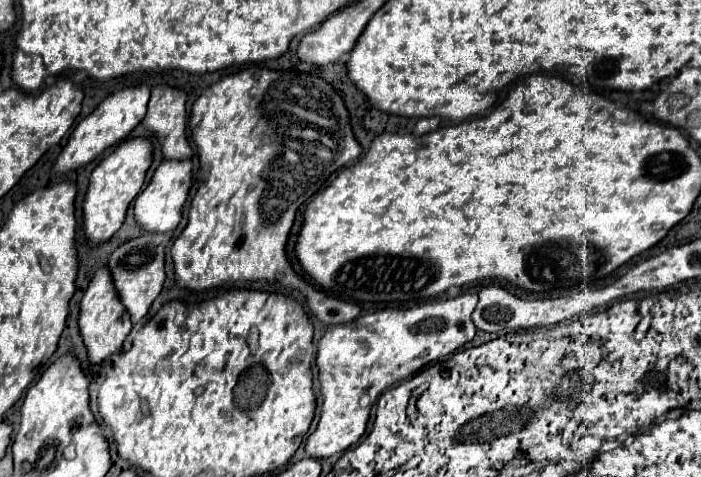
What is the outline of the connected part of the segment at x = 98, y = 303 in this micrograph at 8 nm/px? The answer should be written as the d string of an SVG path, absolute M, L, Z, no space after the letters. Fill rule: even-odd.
M108 267L98 269L96 275L92 277L92 281L82 297L82 303L80 303L78 323L80 323L80 333L82 333L82 339L84 339L84 345L88 349L88 357L92 363L100 363L106 357L110 357L112 353L122 349L122 343L132 329L132 323L130 323L130 315L128 315L124 303L120 301L118 293L116 293Z

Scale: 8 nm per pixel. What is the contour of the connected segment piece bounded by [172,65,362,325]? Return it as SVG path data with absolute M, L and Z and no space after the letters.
M248 65L238 73L226 75L222 77L218 83L212 83L192 105L192 115L190 115L190 129L192 129L192 139L196 143L198 155L200 155L200 169L198 169L198 179L200 179L200 187L198 193L192 201L190 207L190 215L188 215L188 225L182 231L182 235L174 241L172 245L172 259L174 259L174 275L180 287L192 289L192 291L204 291L210 287L220 287L220 285L234 285L236 281L278 281L284 287L294 287L300 293L304 293L308 297L308 305L312 309L312 313L324 321L324 323L334 323L334 325L342 325L342 323L350 323L352 319L356 319L360 315L360 305L356 303L348 303L348 301L340 301L336 297L328 297L322 291L318 291L312 283L308 283L304 277L300 277L294 269L292 263L286 255L286 243L296 219L296 213L300 209L300 205L304 201L308 201L314 193L320 191L320 187L332 177L332 173L336 173L338 169L346 167L348 163L356 161L362 153L362 147L358 145L354 133L352 133L352 125L350 125L350 113L344 105L344 99L332 89L330 83L326 83L322 77L312 75L312 73L302 73L302 71L276 71L276 69L268 69L268 67L260 67L260 65Z

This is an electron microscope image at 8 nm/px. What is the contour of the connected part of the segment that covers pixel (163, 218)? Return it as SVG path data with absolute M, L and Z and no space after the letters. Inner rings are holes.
M190 159L162 161L162 165L154 171L154 177L148 183L148 187L134 201L136 221L146 231L174 231L182 219L182 207L186 203L190 187L192 187L192 161Z

